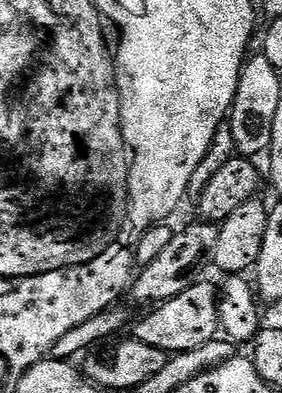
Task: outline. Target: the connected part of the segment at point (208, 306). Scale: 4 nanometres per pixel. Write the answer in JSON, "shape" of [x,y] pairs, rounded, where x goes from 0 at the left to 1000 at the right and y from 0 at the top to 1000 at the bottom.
{"shape":[[[702,715],[674,735],[631,746],[631,756],[543,779],[543,791],[486,827],[475,863],[592,898],[621,898],[702,888],[770,860],[784,840],[773,730],[770,723],[762,730],[752,720],[723,718]]]}

